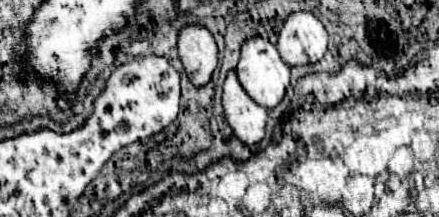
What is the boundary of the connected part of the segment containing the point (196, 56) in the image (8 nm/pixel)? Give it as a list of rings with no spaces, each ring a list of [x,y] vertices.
[[[186,25],[178,33],[180,61],[194,85],[206,85],[218,65],[218,49],[212,33],[202,25]]]

